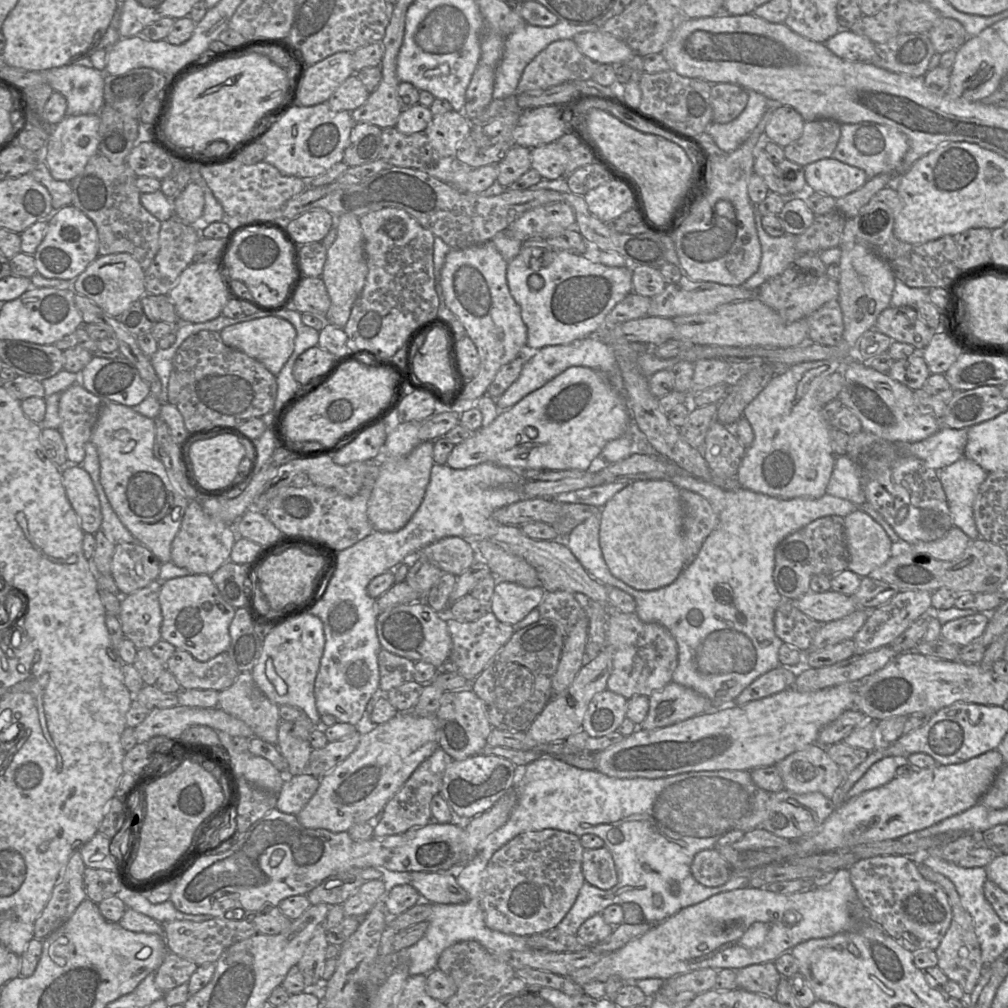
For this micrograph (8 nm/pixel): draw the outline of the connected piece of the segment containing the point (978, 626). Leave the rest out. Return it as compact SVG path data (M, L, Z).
M977 612L947 622L942 626L940 639L959 647L970 644L984 633L989 622L989 614Z

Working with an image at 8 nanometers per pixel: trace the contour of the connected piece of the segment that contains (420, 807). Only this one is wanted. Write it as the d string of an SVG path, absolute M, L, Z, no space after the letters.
M424 760L383 808L380 822L373 829L373 837L401 834L413 827L427 825L432 821L431 800L439 794L441 787L442 774L433 773L430 760Z

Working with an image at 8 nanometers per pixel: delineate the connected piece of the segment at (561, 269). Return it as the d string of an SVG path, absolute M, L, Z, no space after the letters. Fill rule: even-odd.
M546 250L541 256L541 268L527 266L519 254L508 263L506 272L510 294L520 306L521 317L527 327L526 352L533 352L546 346L568 345L576 340L595 336L605 325L610 311L632 290L632 270L628 267L610 267L598 262L591 254L578 255L567 250ZM538 274L544 279L544 286L534 290L528 285L528 277Z

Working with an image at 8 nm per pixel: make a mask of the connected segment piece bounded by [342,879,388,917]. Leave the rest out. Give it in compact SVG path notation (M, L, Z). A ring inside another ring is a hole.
M382 879L365 881L343 904L346 916L366 915L376 902L383 898L388 888Z

